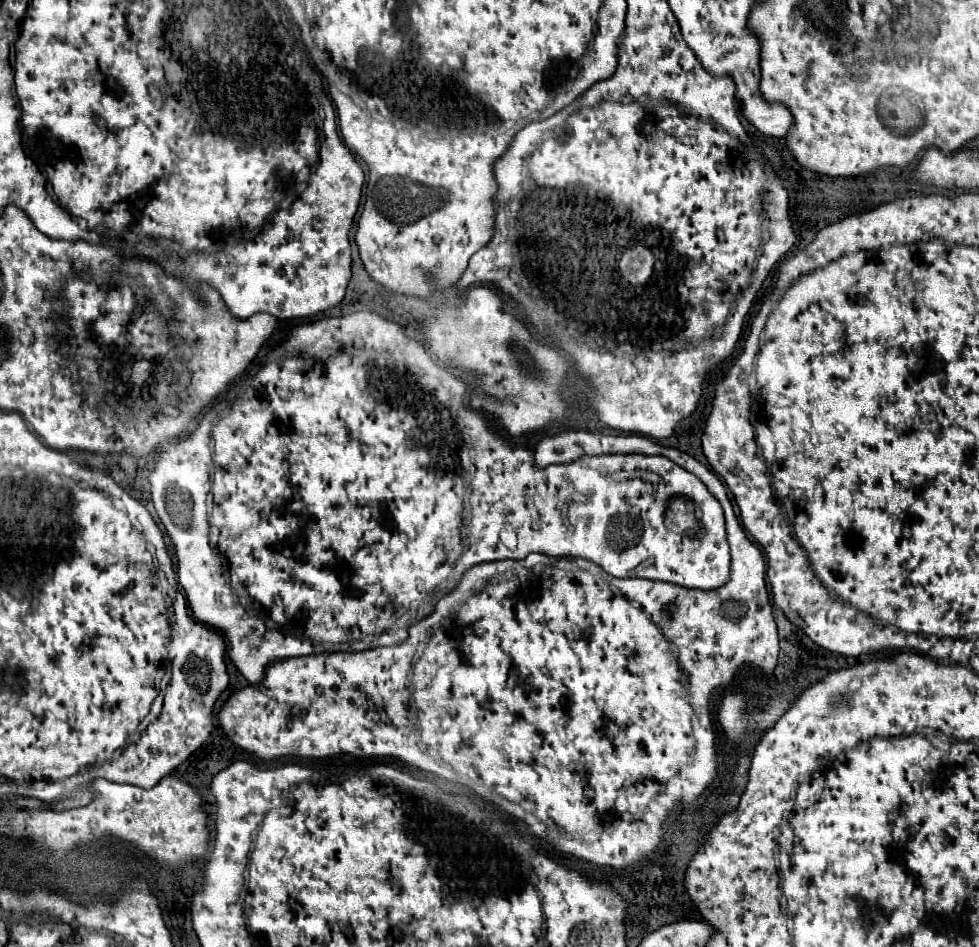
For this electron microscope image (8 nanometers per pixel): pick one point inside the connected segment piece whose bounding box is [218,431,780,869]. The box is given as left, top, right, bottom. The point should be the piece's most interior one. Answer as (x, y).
(616, 730)

